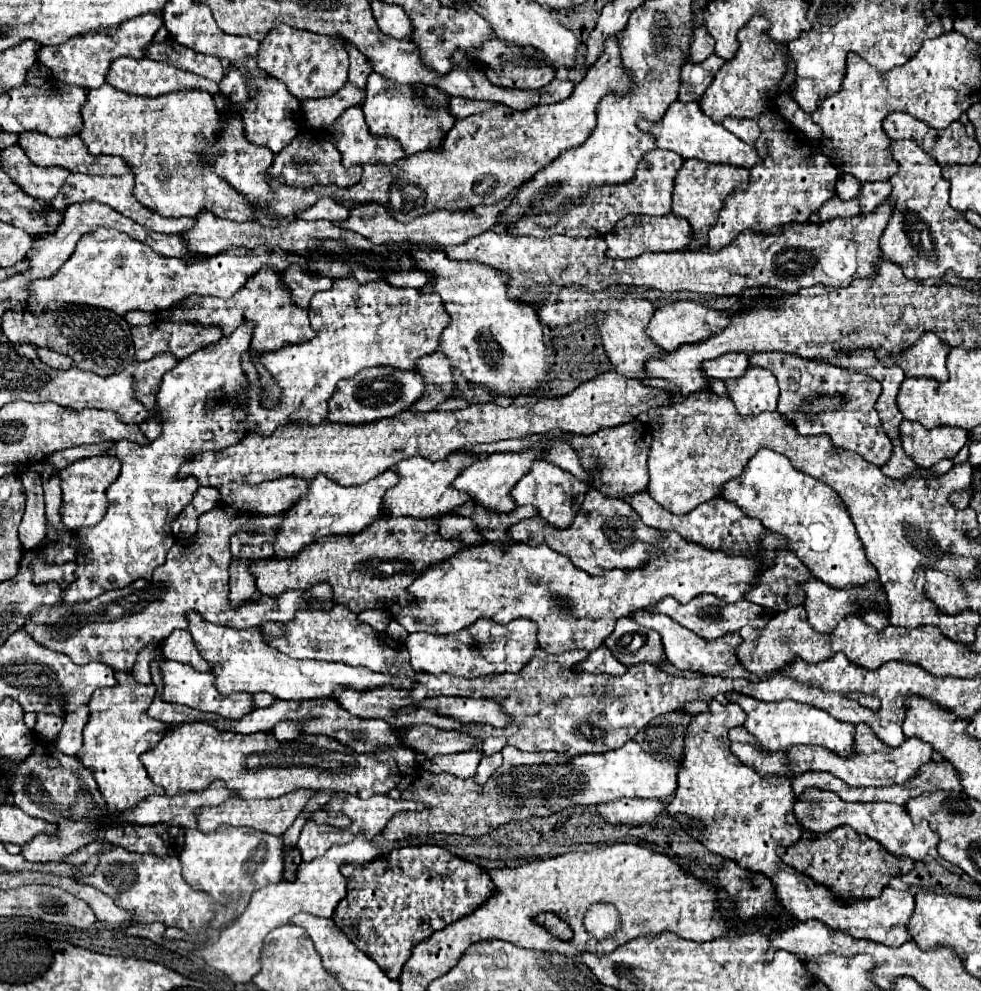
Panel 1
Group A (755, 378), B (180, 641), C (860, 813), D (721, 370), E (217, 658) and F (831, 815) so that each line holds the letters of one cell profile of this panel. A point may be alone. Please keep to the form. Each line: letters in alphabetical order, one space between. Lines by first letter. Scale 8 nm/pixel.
A
B
C F
D
E

